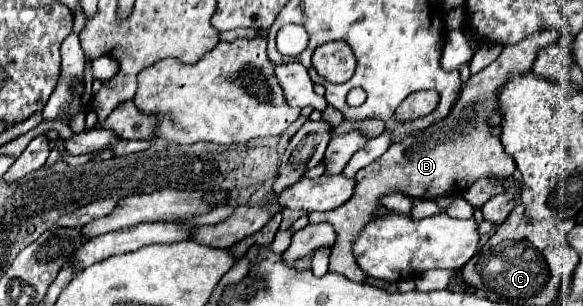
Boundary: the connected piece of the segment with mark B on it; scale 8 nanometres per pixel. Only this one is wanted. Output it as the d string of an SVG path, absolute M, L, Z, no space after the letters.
M538 30L538 34L532 34L530 38L524 38L522 42L514 46L506 46L502 54L486 66L482 72L472 76L472 84L468 84L468 92L462 92L456 100L452 112L440 120L428 126L422 134L408 136L406 140L392 144L378 160L368 164L366 168L360 168L356 172L356 186L352 198L332 212L312 212L310 222L328 222L334 226L338 238L332 248L330 256L330 272L338 272L354 282L364 282L366 274L358 268L352 244L354 238L360 234L360 230L374 218L372 212L380 208L378 200L382 194L398 192L402 190L410 198L438 198L442 194L460 194L464 192L472 182L484 176L496 176L506 178L512 176L516 170L516 164L510 154L504 152L500 138L490 134L488 116L498 112L498 88L510 80L514 74L522 74L532 70L536 52L542 46L548 46L556 42L560 36L558 30Z

